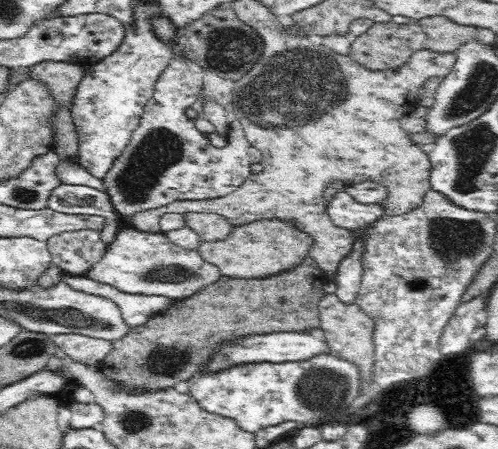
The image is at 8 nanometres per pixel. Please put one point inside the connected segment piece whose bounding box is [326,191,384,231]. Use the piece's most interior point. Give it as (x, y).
(344, 211)

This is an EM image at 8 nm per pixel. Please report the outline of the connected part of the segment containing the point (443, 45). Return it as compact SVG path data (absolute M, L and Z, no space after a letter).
M441 16L426 17L418 23L426 33L426 50L432 52L455 52L468 41L476 40L478 34L476 27L463 27Z

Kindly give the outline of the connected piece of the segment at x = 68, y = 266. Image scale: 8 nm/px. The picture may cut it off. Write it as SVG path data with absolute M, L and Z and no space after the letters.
M83 228L80 231L64 232L47 241L51 262L64 273L85 275L92 264L96 264L107 250L100 240L100 231Z

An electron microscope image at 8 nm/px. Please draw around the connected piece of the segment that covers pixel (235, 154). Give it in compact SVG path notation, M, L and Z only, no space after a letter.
M181 51L176 53L156 81L154 94L146 102L130 142L124 147L122 154L115 160L103 180L106 193L120 221L134 214L158 209L180 200L222 198L236 191L251 176L252 162L248 160L251 146L238 119L228 126L226 146L216 148L208 141L206 134L196 129L193 119L186 116L186 108L190 108L192 103L202 96L202 86L204 86L203 68L189 55L181 54Z

